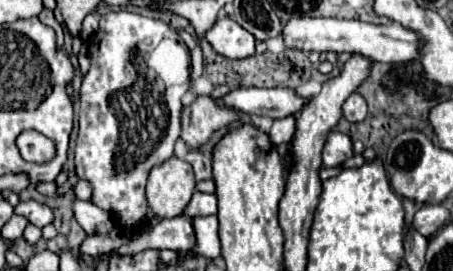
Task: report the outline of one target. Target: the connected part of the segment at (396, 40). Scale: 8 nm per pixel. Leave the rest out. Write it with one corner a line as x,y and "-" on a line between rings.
293,18
283,28
283,40
289,48
305,52
347,52
375,58
379,62
409,62
417,60
417,36
401,24
391,22
389,26
367,24
359,20
333,20
333,18

